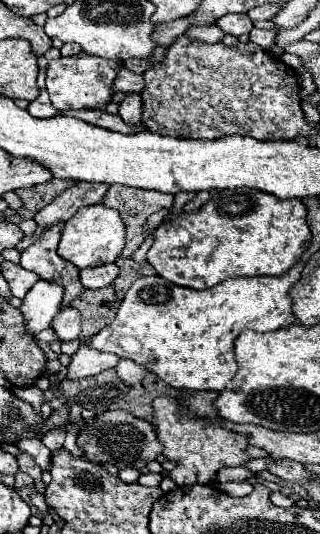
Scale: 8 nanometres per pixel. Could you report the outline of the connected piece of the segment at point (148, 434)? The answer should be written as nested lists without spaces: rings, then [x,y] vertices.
[[[112,410],[104,412],[88,422],[90,428],[82,432],[78,438],[78,446],[84,452],[84,458],[90,462],[110,462],[118,468],[138,468],[142,470],[150,460],[154,460],[158,454],[162,454],[162,444],[156,436],[156,428],[142,420],[136,418],[134,414],[126,410]]]

